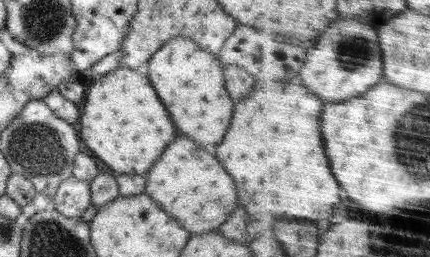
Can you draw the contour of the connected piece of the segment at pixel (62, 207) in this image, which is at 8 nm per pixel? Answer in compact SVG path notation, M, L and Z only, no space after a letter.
M73 175L62 181L53 199L54 207L64 217L81 217L91 204L91 183L76 180Z

